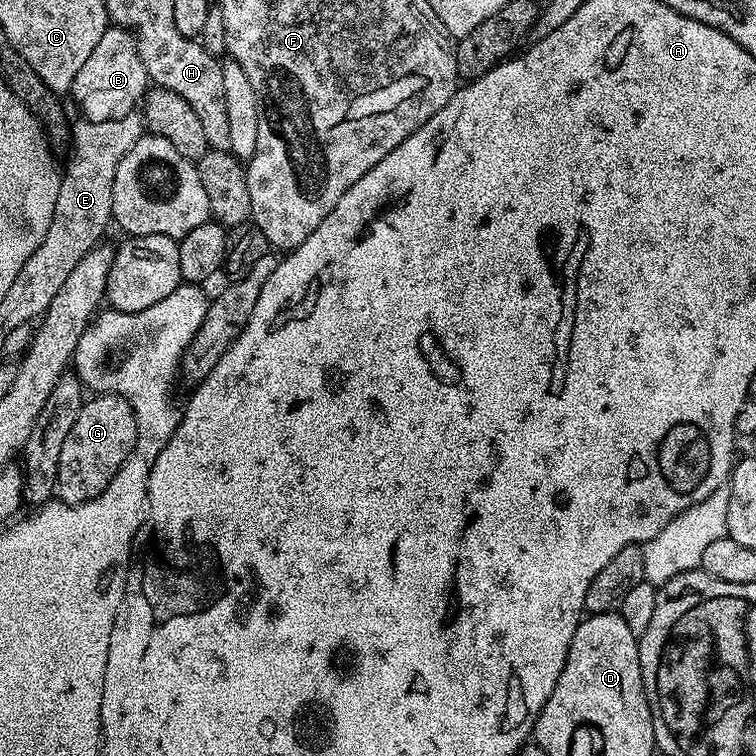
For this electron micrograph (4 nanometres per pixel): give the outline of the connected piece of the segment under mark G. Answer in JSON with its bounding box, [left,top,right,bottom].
[55,392,136,504]

